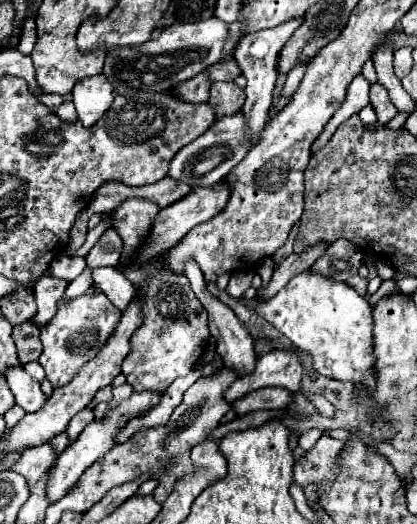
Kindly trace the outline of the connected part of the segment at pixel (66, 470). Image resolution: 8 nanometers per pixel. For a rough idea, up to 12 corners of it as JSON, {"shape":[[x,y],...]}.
{"shape":[[134,392],[90,422],[56,458],[46,498],[58,500],[116,444],[116,432],[162,392]]}

